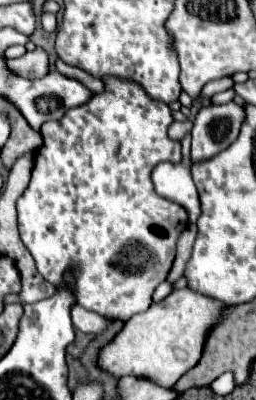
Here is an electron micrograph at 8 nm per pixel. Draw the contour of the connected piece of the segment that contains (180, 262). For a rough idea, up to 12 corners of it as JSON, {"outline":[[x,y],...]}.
{"outline":[[188,225],[178,239],[178,253],[168,281],[184,275],[196,239],[196,225]]}

